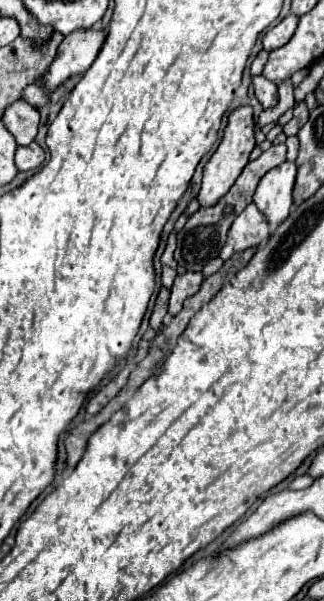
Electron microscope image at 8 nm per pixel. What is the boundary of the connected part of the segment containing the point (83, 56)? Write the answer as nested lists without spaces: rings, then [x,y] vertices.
[[[104,28],[70,32],[58,46],[50,70],[38,80],[38,84],[46,84],[50,90],[56,90],[72,74],[86,72],[86,68],[90,68],[90,64],[96,60],[104,40],[106,40]]]

